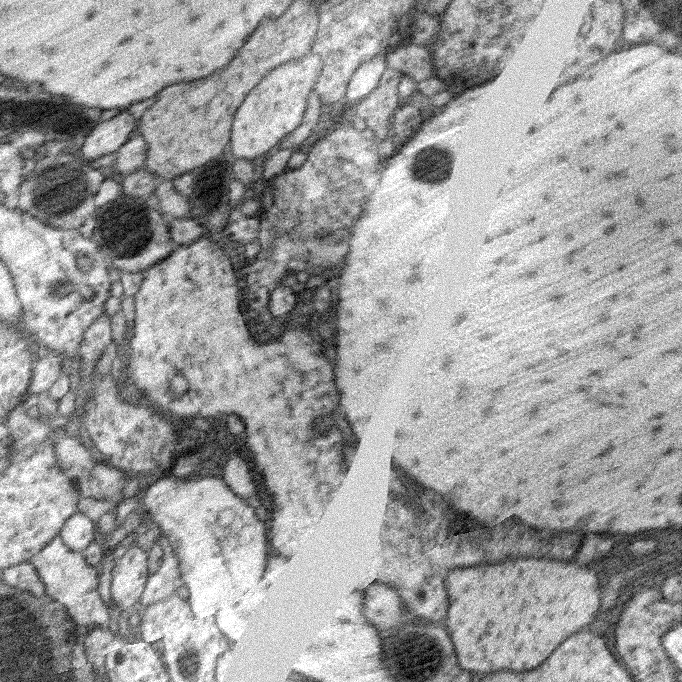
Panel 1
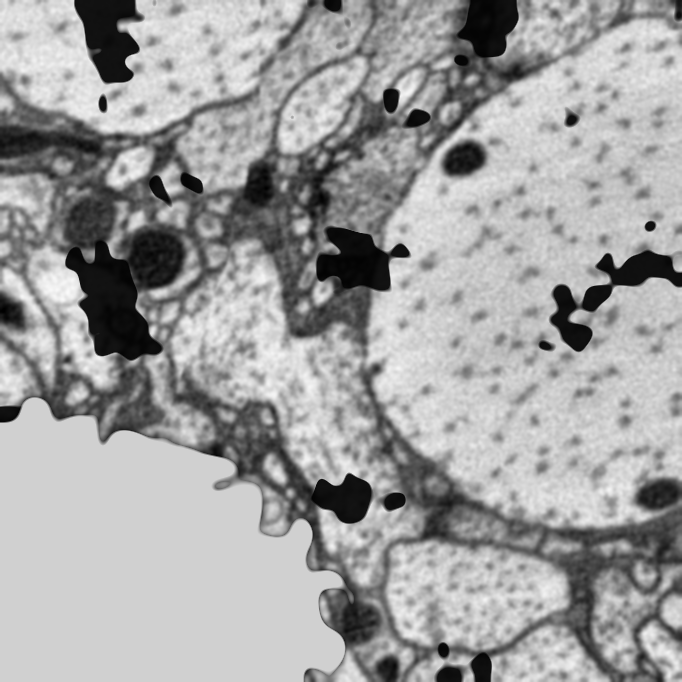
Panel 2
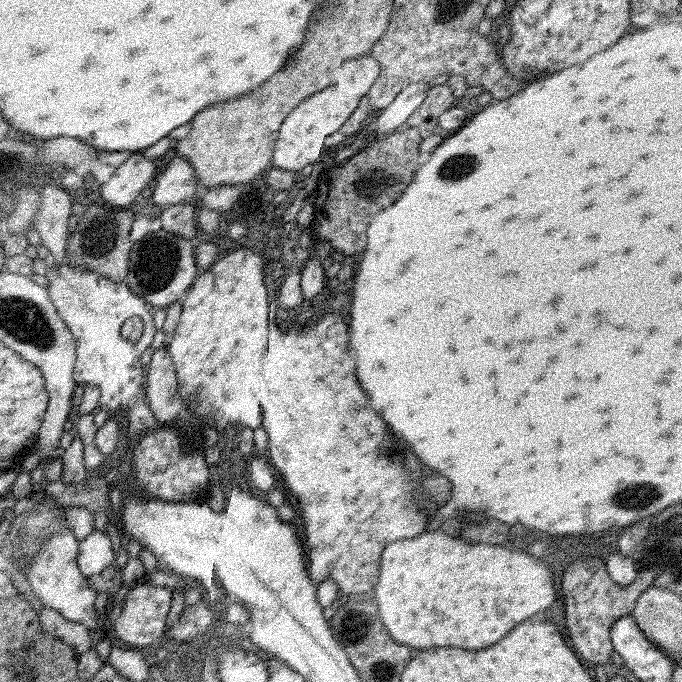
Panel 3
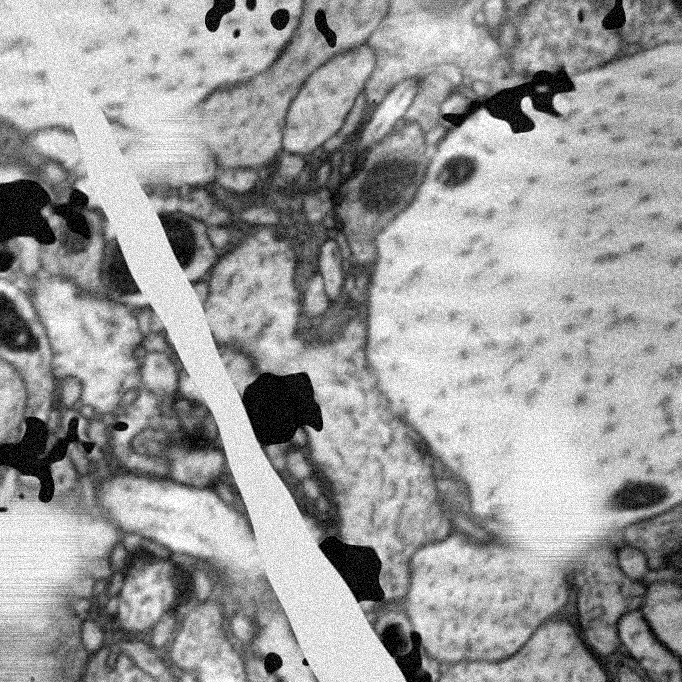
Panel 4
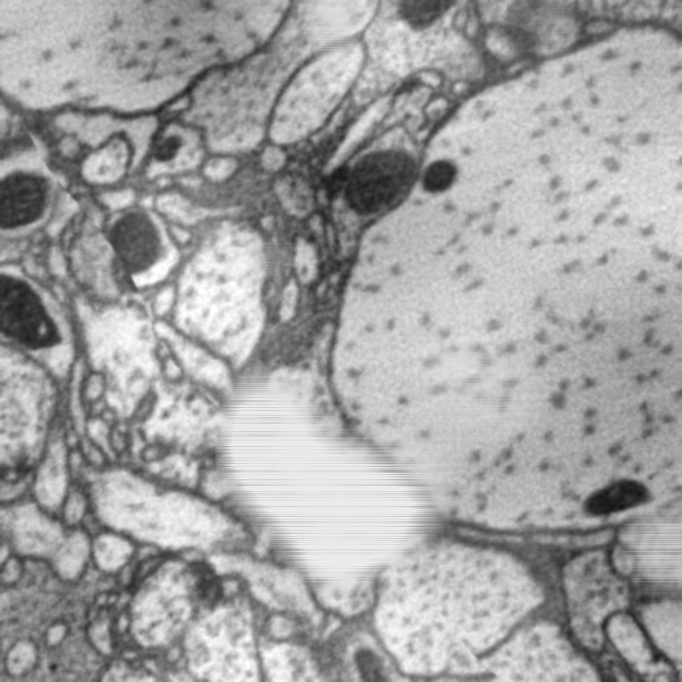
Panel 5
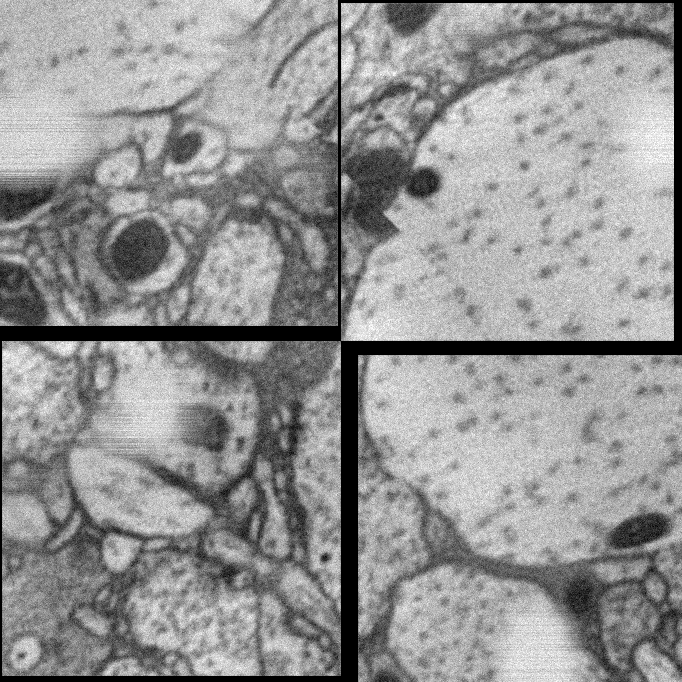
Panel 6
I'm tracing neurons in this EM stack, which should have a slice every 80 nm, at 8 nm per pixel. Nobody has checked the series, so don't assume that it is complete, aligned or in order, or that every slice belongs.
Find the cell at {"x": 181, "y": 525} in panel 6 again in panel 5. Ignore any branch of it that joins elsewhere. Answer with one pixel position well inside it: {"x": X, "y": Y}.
{"x": 151, "y": 514}

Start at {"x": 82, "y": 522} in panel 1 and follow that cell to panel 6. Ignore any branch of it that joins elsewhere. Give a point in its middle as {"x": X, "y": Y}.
{"x": 119, "y": 552}

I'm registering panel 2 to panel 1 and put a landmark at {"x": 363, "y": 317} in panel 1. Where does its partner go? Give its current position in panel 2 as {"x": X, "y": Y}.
{"x": 395, "y": 299}

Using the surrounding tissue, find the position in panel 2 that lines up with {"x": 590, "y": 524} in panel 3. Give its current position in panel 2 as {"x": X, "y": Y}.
{"x": 605, "y": 522}

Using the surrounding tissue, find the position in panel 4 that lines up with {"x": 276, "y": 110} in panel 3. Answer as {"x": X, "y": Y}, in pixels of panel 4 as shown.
{"x": 279, "y": 100}

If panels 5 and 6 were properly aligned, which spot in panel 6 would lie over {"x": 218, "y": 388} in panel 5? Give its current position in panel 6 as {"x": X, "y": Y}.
{"x": 239, "y": 399}

